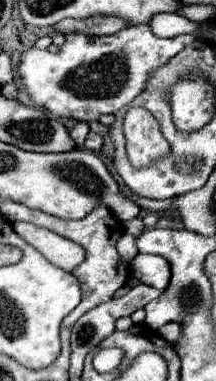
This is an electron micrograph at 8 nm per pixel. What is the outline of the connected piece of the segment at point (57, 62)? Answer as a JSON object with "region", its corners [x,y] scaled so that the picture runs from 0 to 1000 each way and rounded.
{"region":[[[625,66],[495,97],[412,97],[384,87],[301,92],[301,113],[264,139],[134,129],[97,144],[79,186],[106,244],[171,281],[255,307],[347,318],[449,318],[468,302],[542,297],[597,276],[662,234],[681,202],[764,171],[847,123],[903,113],[894,92],[745,102],[708,92],[690,66]]]}

